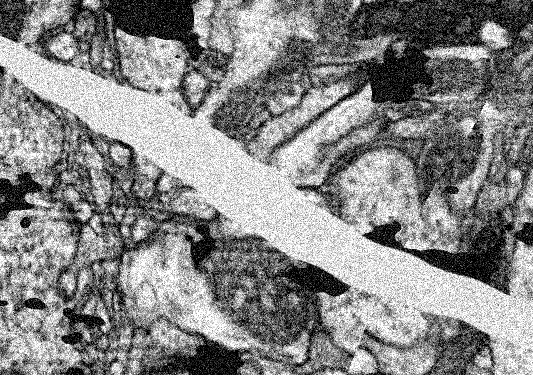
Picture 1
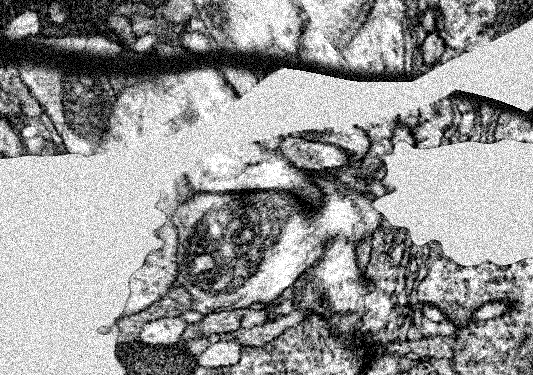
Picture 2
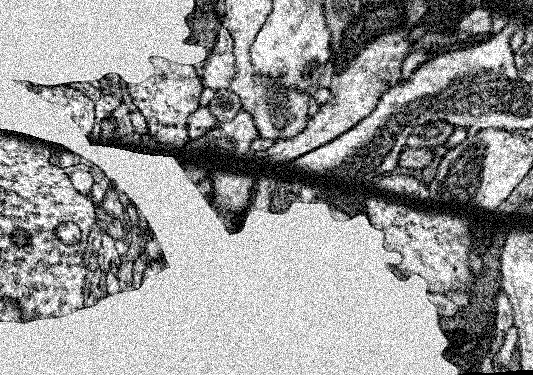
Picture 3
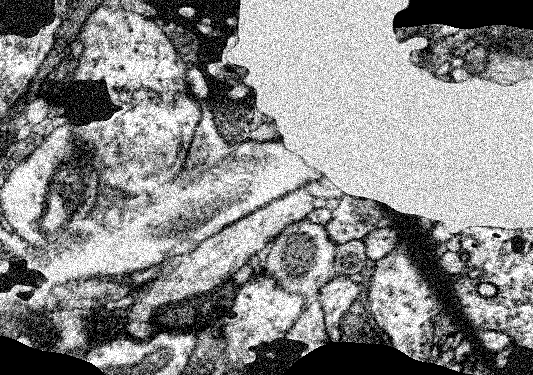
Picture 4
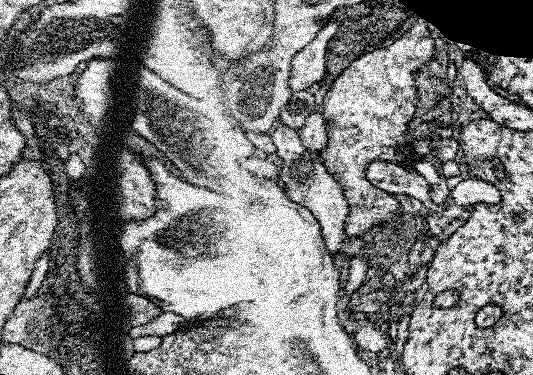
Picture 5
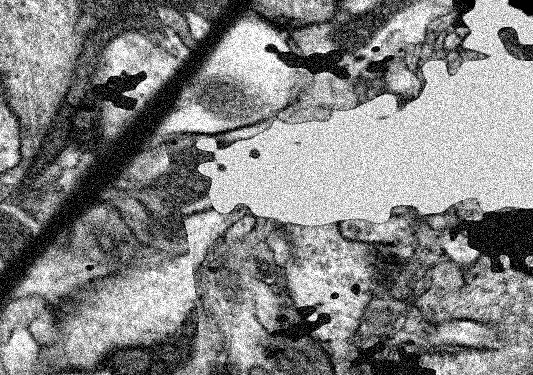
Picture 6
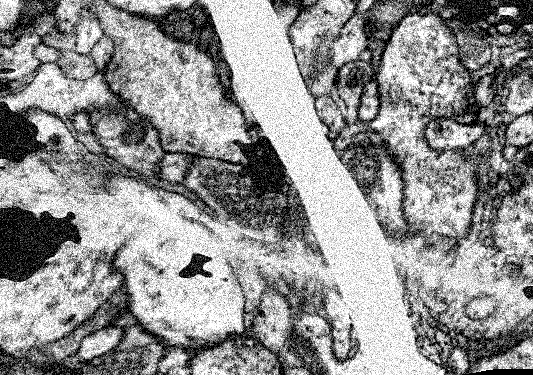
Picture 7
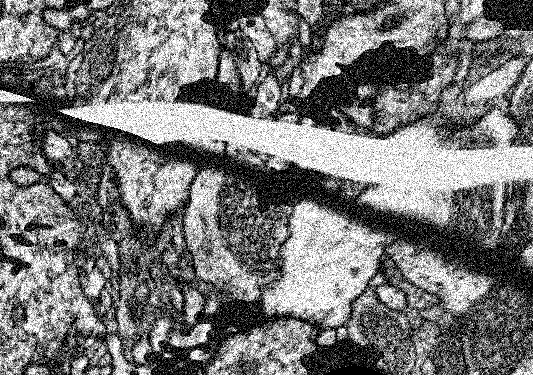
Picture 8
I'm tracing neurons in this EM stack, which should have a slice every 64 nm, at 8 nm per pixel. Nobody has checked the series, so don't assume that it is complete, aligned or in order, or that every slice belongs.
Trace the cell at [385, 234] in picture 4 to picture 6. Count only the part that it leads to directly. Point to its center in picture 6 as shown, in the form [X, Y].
[278, 241]

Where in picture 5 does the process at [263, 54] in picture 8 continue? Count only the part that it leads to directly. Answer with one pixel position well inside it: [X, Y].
[306, 67]

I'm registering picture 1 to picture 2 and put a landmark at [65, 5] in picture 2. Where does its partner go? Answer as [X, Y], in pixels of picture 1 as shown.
[455, 19]

